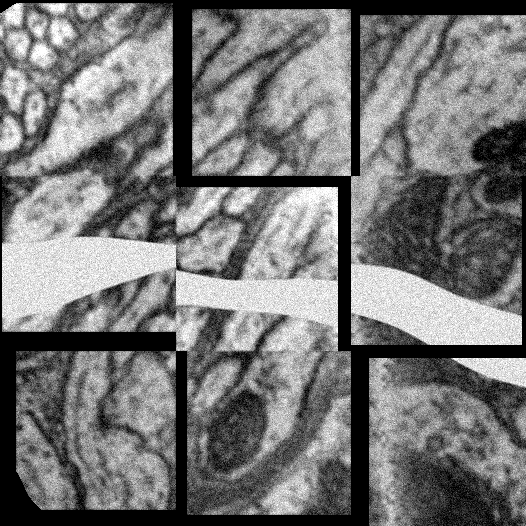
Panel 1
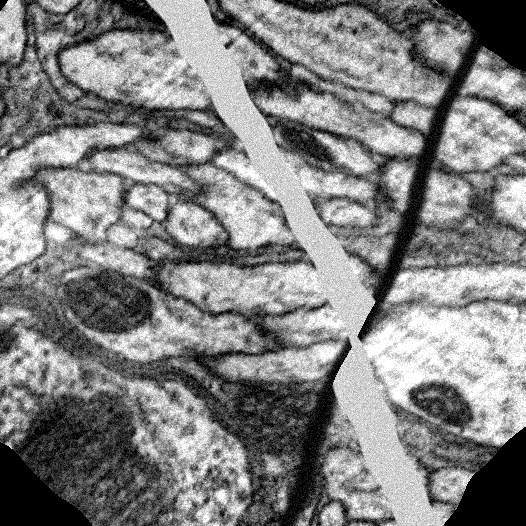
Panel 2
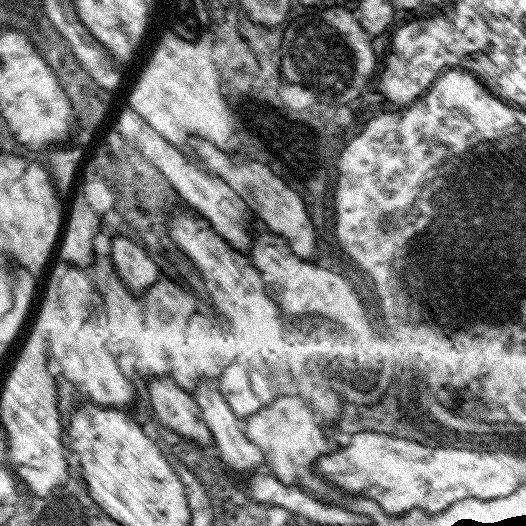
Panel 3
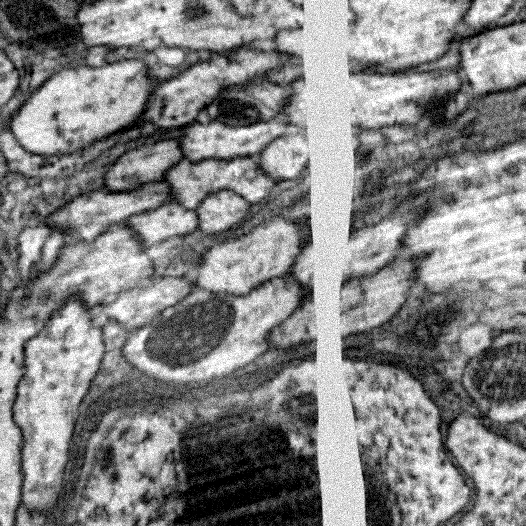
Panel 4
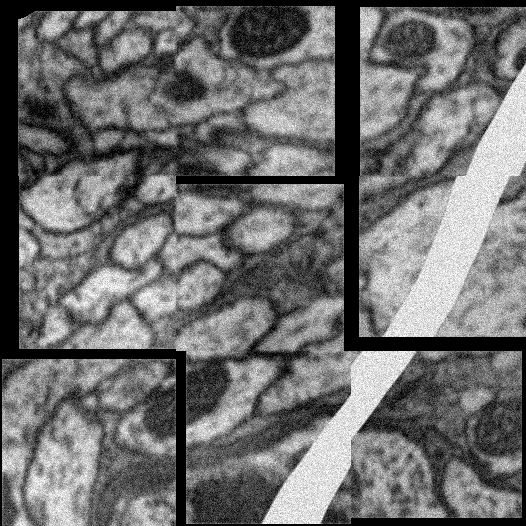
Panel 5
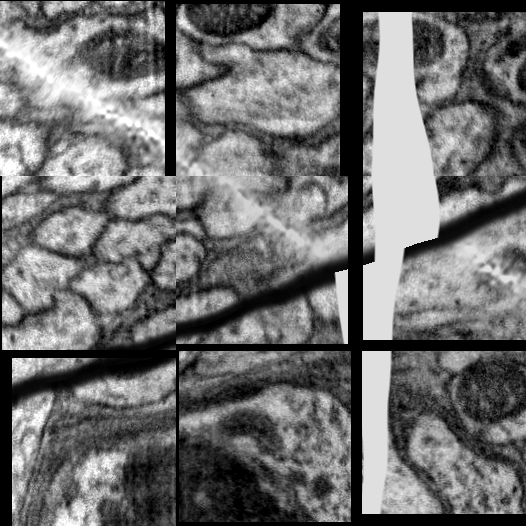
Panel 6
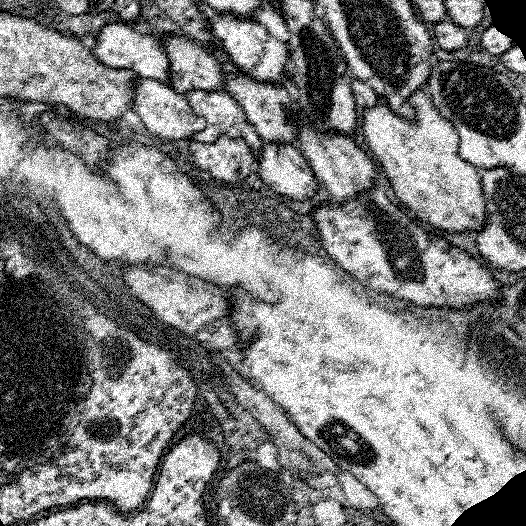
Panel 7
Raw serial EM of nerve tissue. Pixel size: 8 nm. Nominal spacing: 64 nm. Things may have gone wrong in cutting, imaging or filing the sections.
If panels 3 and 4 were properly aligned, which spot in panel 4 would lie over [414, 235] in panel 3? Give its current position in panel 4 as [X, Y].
[285, 433]

